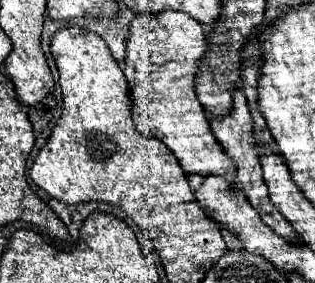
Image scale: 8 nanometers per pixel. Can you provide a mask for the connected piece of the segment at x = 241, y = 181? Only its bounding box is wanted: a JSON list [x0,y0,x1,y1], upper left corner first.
[209,89,297,237]

